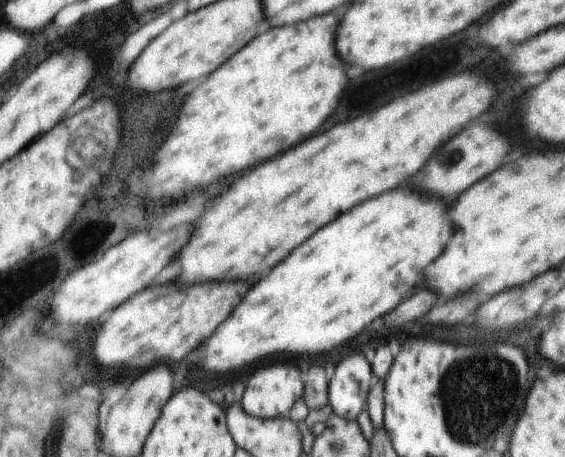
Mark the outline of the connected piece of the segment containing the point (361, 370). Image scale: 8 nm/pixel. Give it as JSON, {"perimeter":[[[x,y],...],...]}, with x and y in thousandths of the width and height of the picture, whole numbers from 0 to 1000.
{"perimeter":[[[619,775],[598,792],[579,845],[588,902],[612,919],[630,919],[650,888],[660,810],[644,775]]]}

